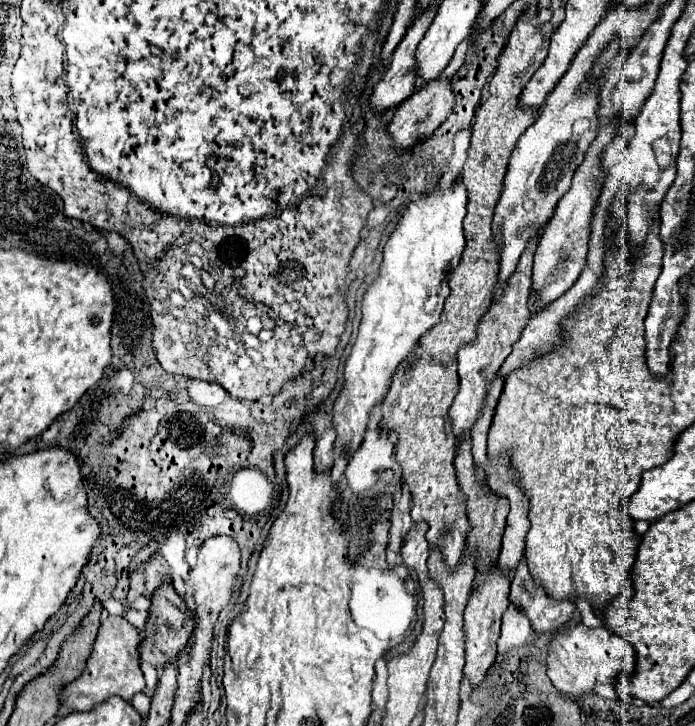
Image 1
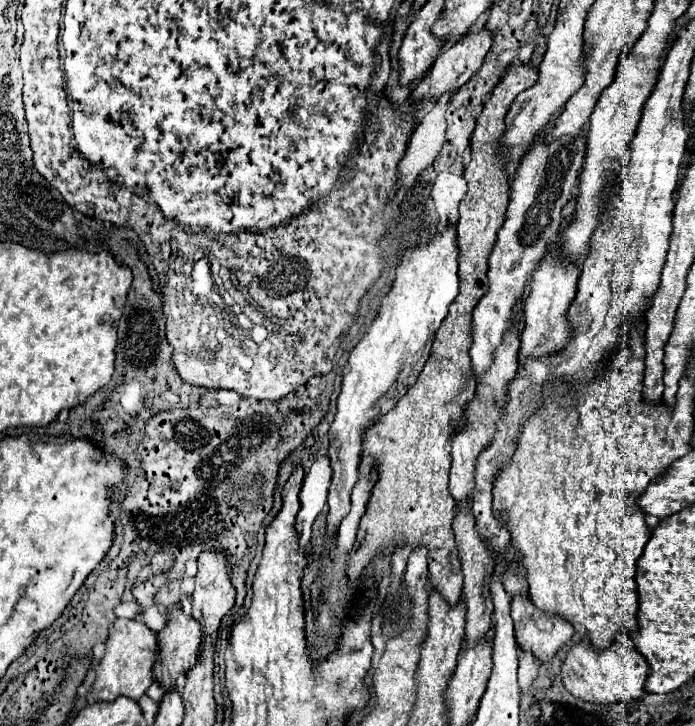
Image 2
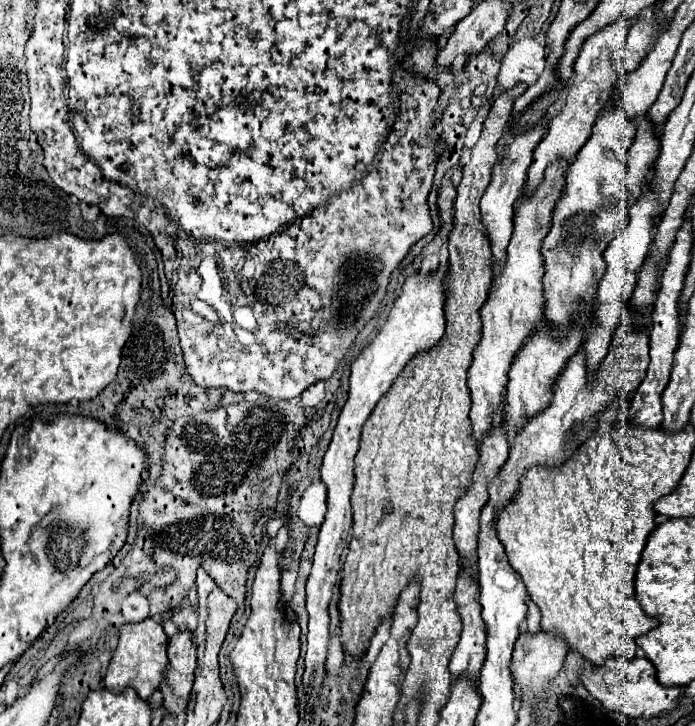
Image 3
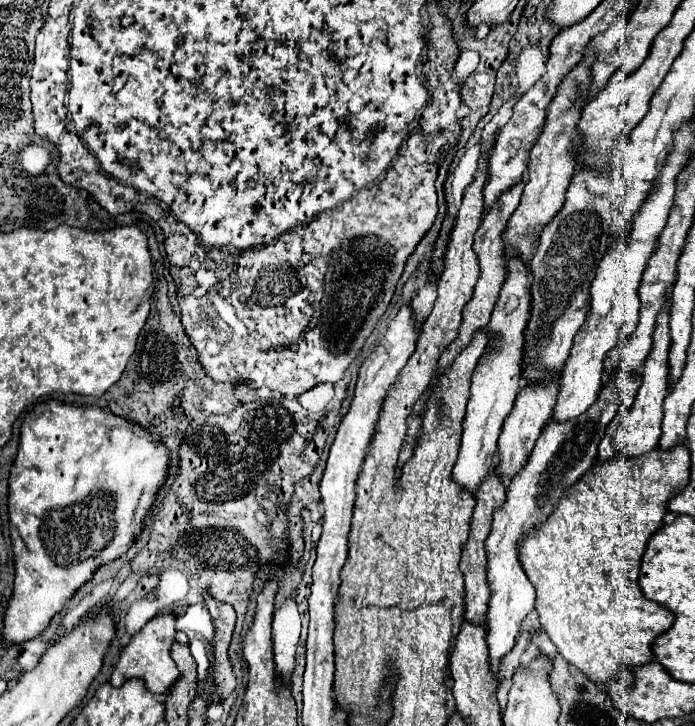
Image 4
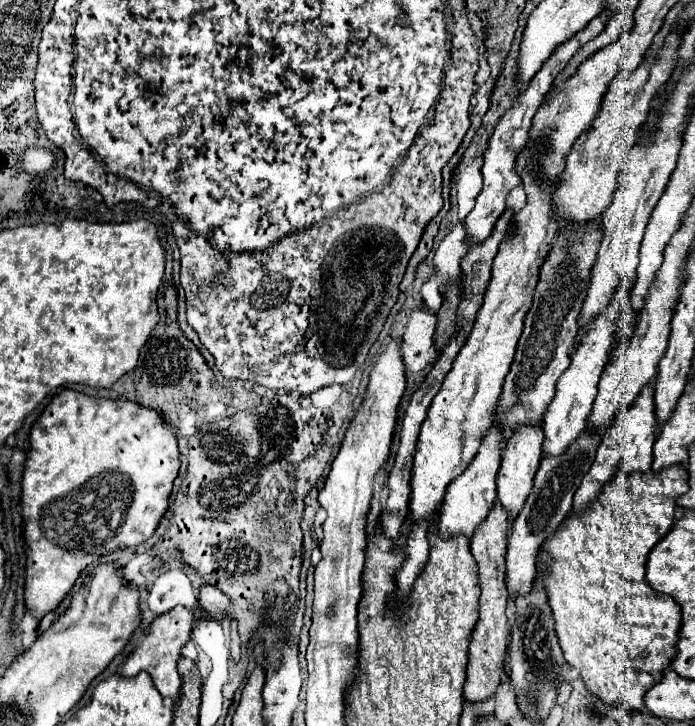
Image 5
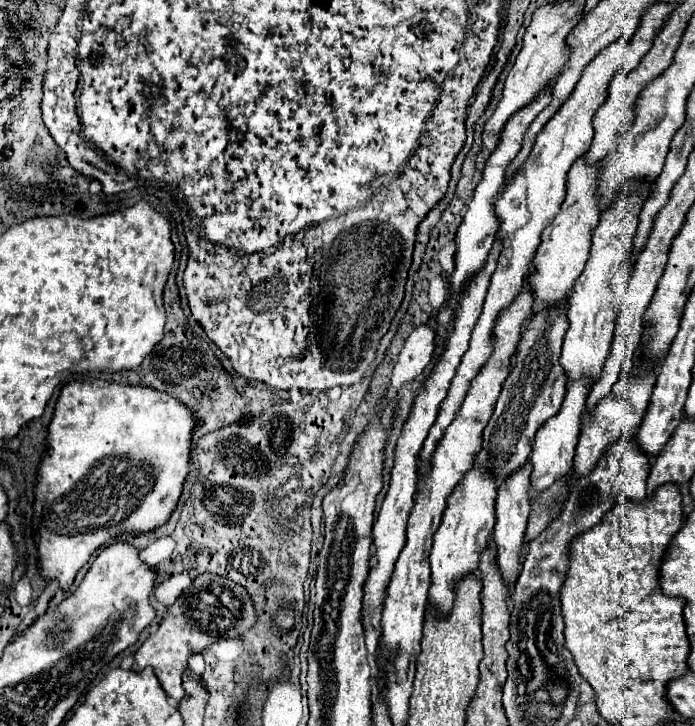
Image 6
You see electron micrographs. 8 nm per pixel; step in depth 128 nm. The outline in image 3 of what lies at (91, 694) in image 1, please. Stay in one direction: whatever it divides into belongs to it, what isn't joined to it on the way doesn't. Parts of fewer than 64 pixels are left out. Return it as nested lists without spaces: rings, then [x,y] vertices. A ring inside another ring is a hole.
[[[148,618],[138,624],[124,624],[120,628],[120,640],[112,654],[110,668],[104,676],[106,690],[118,694],[120,690],[124,690],[124,686],[132,686],[140,698],[148,700],[152,692],[160,688],[158,684],[162,684],[162,680],[166,678],[166,670],[168,670],[166,646],[168,646],[168,636],[158,620]]]

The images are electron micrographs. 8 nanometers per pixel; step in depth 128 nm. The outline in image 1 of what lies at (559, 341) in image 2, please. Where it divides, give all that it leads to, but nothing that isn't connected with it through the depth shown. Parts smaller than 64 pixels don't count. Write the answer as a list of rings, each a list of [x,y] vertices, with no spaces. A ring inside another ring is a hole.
[[[612,124],[600,126],[596,140],[590,144],[590,148],[584,156],[584,162],[574,172],[570,190],[562,196],[560,204],[556,206],[556,212],[554,212],[552,220],[548,222],[548,228],[544,228],[544,234],[540,238],[536,254],[534,254],[534,268],[532,268],[532,294],[536,296],[536,302],[534,302],[536,312],[544,310],[548,304],[558,300],[564,292],[568,292],[574,286],[574,282],[578,280],[578,276],[586,264],[590,220],[592,220],[596,200],[600,196],[596,182],[604,174],[600,154],[606,148],[610,148],[614,138],[616,138],[616,128],[612,128]]]

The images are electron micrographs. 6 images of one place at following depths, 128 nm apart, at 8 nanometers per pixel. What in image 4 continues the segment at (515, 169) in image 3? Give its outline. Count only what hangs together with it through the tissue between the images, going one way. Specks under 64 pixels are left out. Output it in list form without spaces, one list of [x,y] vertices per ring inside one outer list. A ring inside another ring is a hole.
[[[526,176],[520,184],[516,184],[516,188],[512,188],[512,192],[506,192],[502,198],[500,198],[500,204],[496,204],[496,208],[492,212],[488,212],[488,216],[482,218],[482,224],[478,228],[478,232],[474,234],[474,252],[478,256],[478,262],[480,262],[480,278],[476,282],[476,288],[474,288],[474,294],[472,294],[472,300],[464,306],[464,312],[462,312],[462,326],[460,326],[460,334],[458,338],[448,346],[448,350],[440,356],[440,372],[436,372],[436,376],[440,378],[442,376],[442,370],[446,370],[448,364],[452,364],[452,360],[470,344],[472,336],[476,330],[484,330],[490,322],[490,314],[494,310],[494,304],[498,300],[498,292],[506,280],[506,268],[504,268],[504,246],[502,246],[502,238],[500,234],[504,232],[506,228],[506,222],[508,218],[514,214],[514,210],[518,208],[520,204],[520,196],[522,196],[522,188],[526,184]]]

